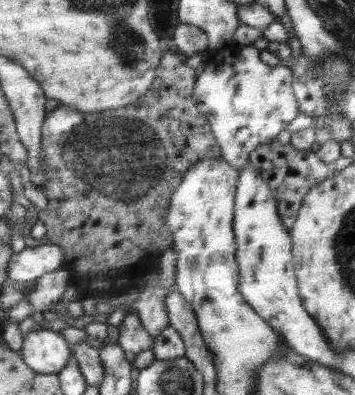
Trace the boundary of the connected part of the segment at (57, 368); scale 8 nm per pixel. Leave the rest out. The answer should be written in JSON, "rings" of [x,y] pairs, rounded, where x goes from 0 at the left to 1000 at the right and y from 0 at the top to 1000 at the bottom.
{"rings":[[[101,830],[65,853],[65,916],[99,942],[163,947],[200,911],[203,884],[175,846],[130,830]]]}

